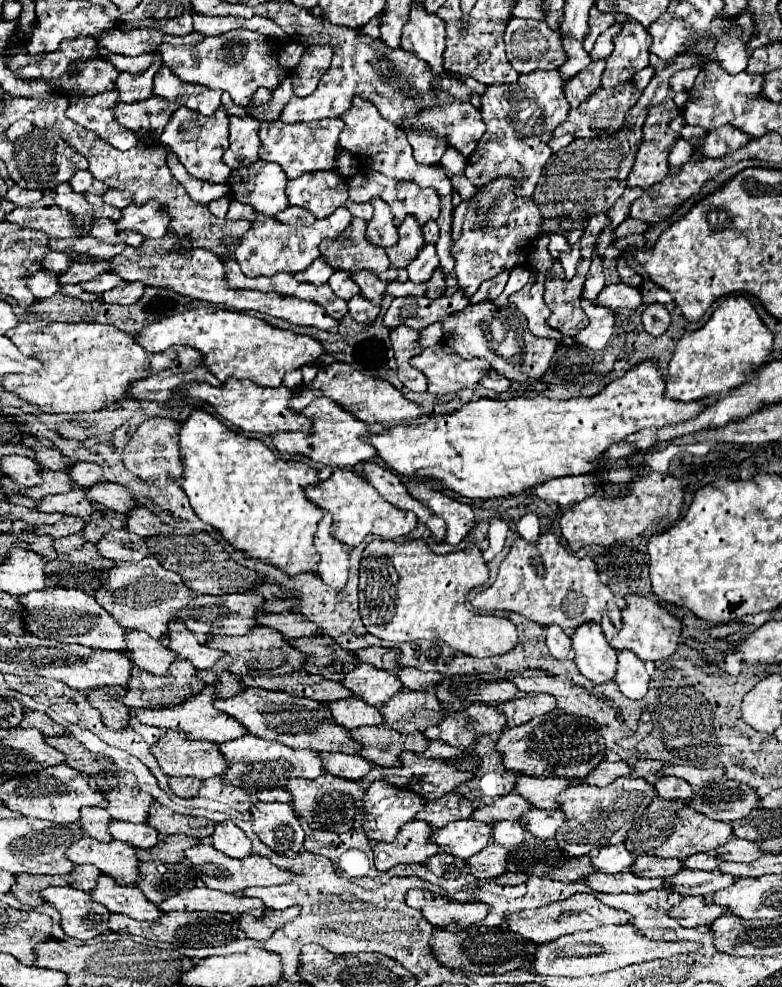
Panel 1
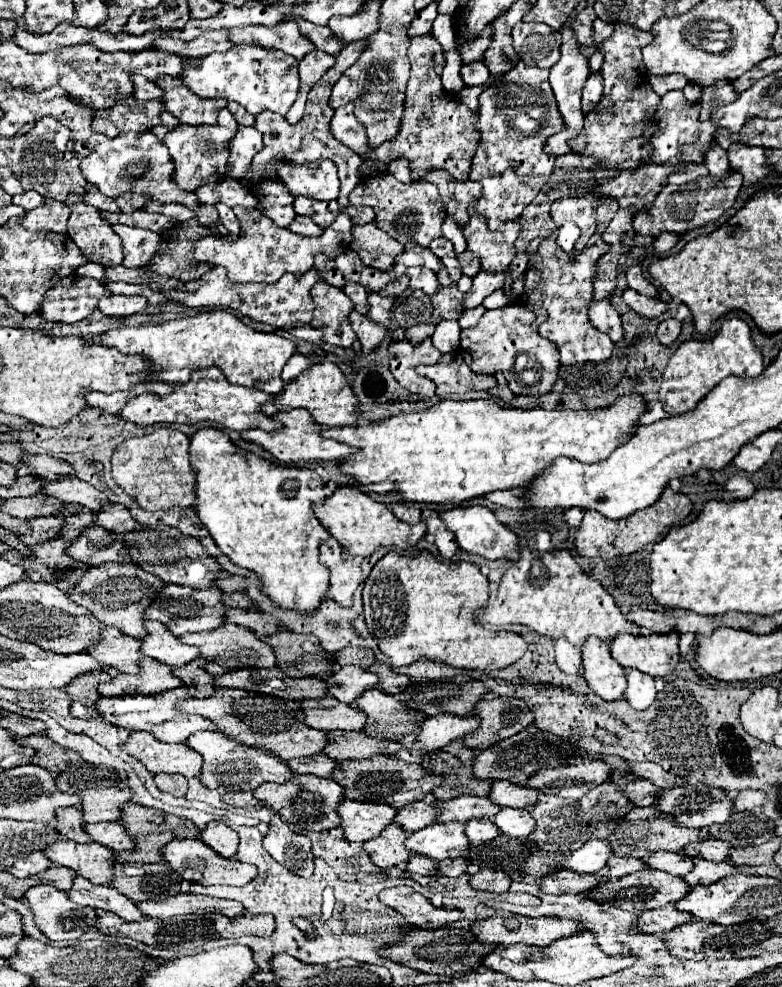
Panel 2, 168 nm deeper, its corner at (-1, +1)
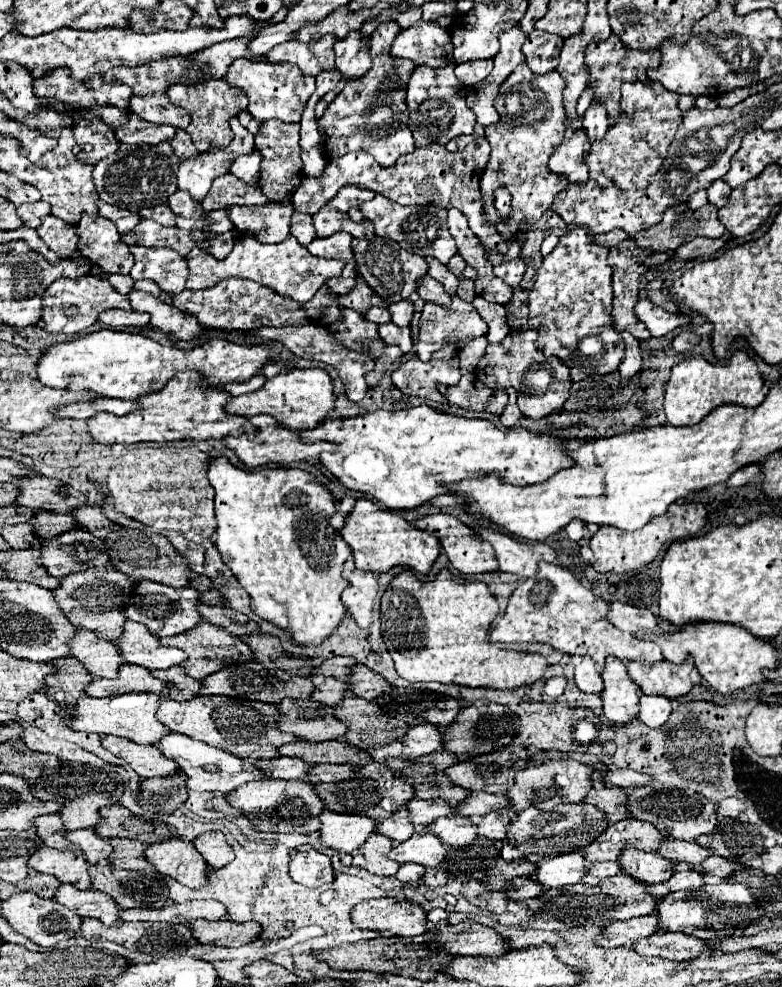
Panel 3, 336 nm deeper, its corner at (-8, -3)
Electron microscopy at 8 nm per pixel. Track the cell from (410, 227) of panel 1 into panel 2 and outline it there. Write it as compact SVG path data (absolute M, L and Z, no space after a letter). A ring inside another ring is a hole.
M412 241L410 245L404 247L404 253L400 253L398 261L394 263L396 277L404 275L404 271L408 267L426 267L426 269L432 269L434 273L440 273L442 263L434 257L434 253L430 249L422 249L420 245L414 245L414 241Z

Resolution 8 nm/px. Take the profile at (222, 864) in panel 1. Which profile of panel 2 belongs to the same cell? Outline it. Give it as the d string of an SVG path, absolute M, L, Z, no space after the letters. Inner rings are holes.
M172 839L160 849L164 861L186 881L200 883L200 885L246 885L256 877L256 867L248 863L240 863L236 859L224 859L218 857L214 851L210 851L208 845L204 845L200 839Z

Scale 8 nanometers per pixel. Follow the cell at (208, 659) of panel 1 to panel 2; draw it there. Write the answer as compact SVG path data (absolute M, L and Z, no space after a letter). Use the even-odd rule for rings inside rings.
M144 621L146 635L142 639L142 653L168 667L182 667L198 657L198 649L182 643L178 637L168 633L168 629L158 621Z

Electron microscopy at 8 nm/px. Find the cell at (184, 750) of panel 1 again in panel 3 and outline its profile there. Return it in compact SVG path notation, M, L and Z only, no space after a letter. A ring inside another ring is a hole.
M105 735L103 747L109 749L113 755L125 759L133 767L133 771L143 779L165 777L181 771L177 769L175 761L169 761L157 747L151 747L151 745L137 745L123 737Z

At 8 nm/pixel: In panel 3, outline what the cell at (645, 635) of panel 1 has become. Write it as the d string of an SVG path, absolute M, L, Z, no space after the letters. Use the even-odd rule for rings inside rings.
M687 657L683 663L675 665L669 661L657 661L655 665L643 665L641 661L629 661L627 673L629 677L641 687L647 695L665 695L665 697L679 697L689 693L693 687L691 683L691 669L693 659Z

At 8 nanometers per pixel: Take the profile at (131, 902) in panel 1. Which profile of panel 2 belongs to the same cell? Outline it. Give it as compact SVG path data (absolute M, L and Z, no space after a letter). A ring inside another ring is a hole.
M74 877L72 889L66 893L70 901L74 901L80 907L92 907L102 911L112 911L124 921L140 921L142 913L138 913L136 905L130 903L128 897L122 897L112 887L106 885L90 885L84 877Z

